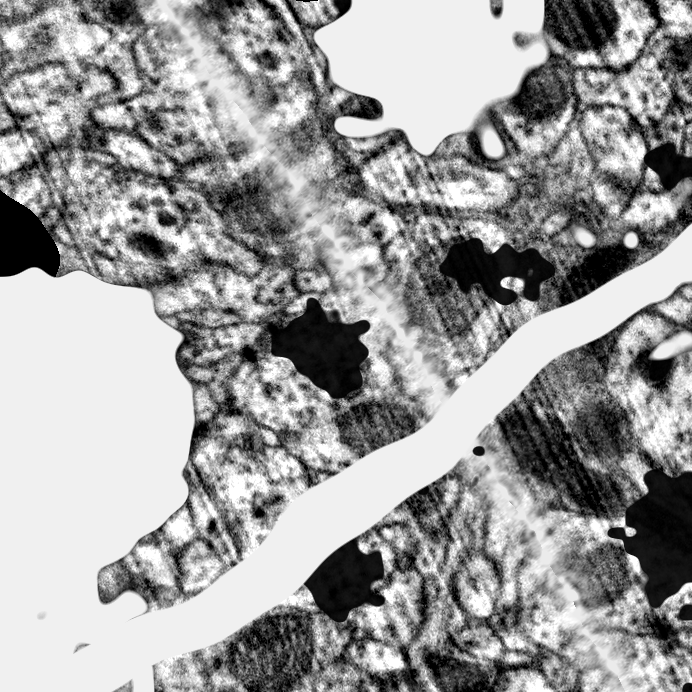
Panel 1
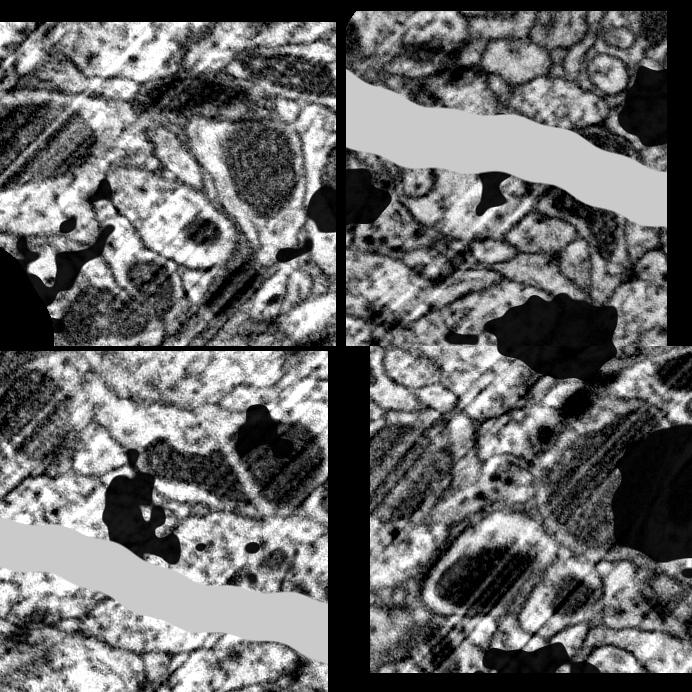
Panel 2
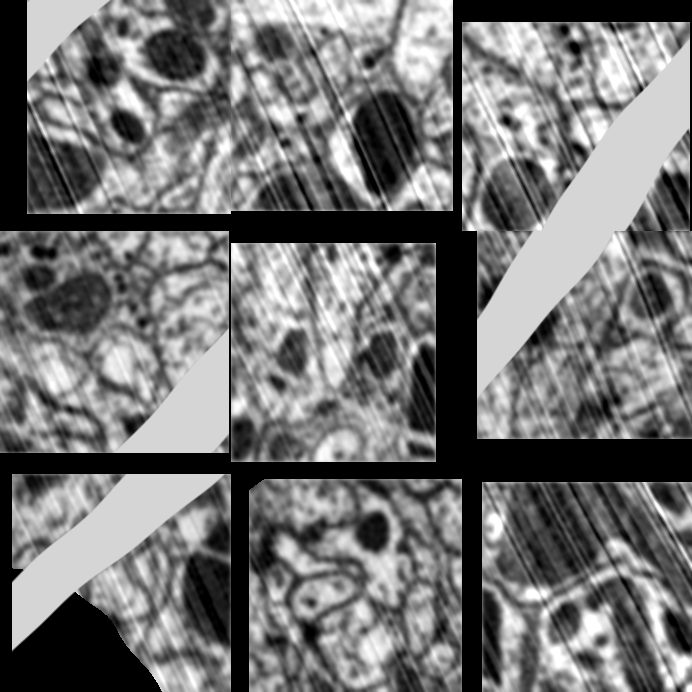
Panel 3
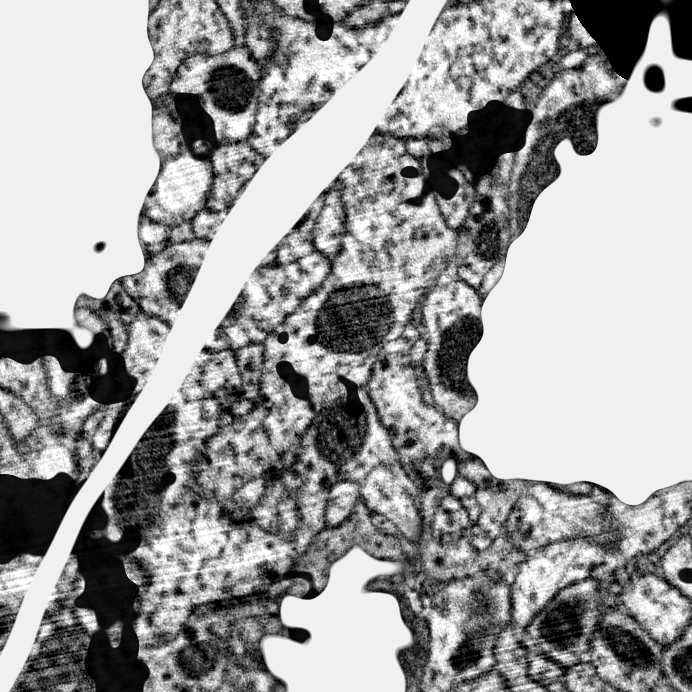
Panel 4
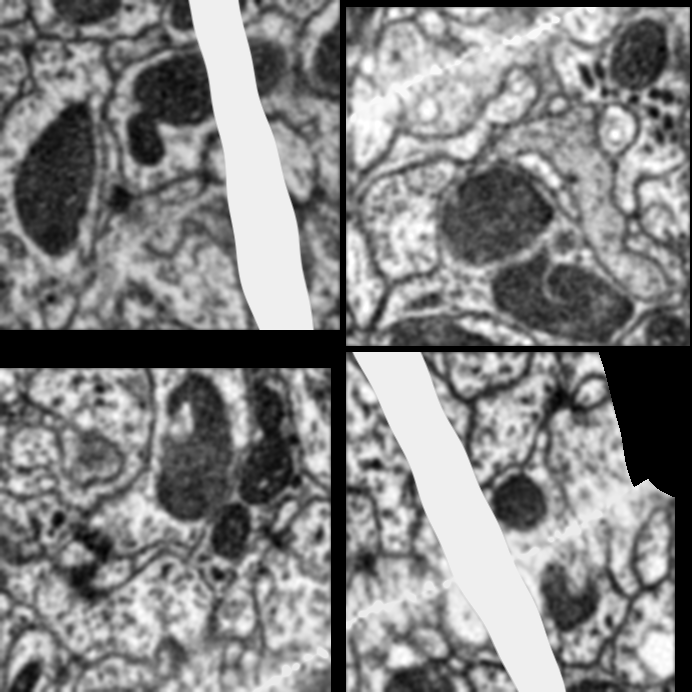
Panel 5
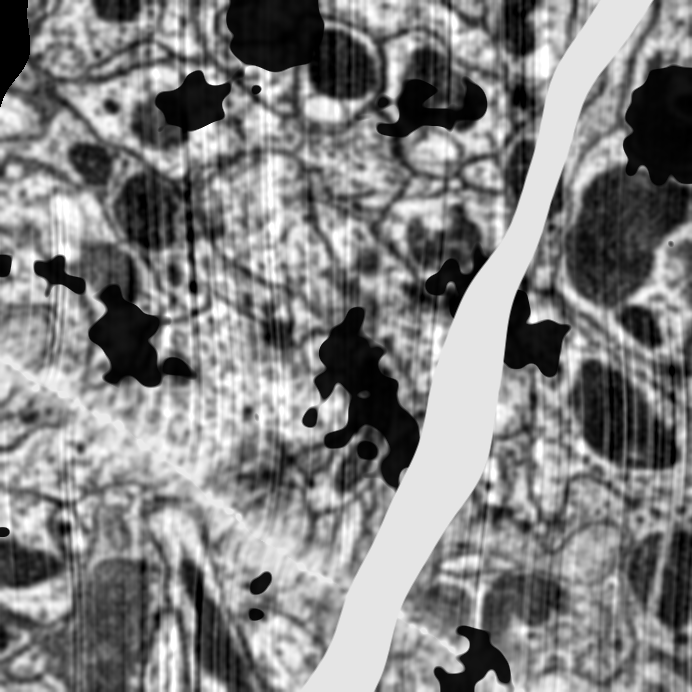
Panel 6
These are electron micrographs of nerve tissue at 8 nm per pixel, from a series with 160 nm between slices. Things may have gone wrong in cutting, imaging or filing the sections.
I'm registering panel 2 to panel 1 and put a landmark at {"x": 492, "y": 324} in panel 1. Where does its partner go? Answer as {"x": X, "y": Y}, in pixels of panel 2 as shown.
{"x": 300, "y": 166}

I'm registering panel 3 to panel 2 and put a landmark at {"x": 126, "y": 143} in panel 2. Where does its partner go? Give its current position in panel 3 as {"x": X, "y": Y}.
{"x": 632, "y": 48}

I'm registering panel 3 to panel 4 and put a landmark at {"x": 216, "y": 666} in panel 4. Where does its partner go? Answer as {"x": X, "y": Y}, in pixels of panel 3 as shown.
{"x": 392, "y": 363}

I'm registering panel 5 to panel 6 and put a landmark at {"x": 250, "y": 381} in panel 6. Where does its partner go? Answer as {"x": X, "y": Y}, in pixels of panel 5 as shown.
{"x": 184, "y": 658}

